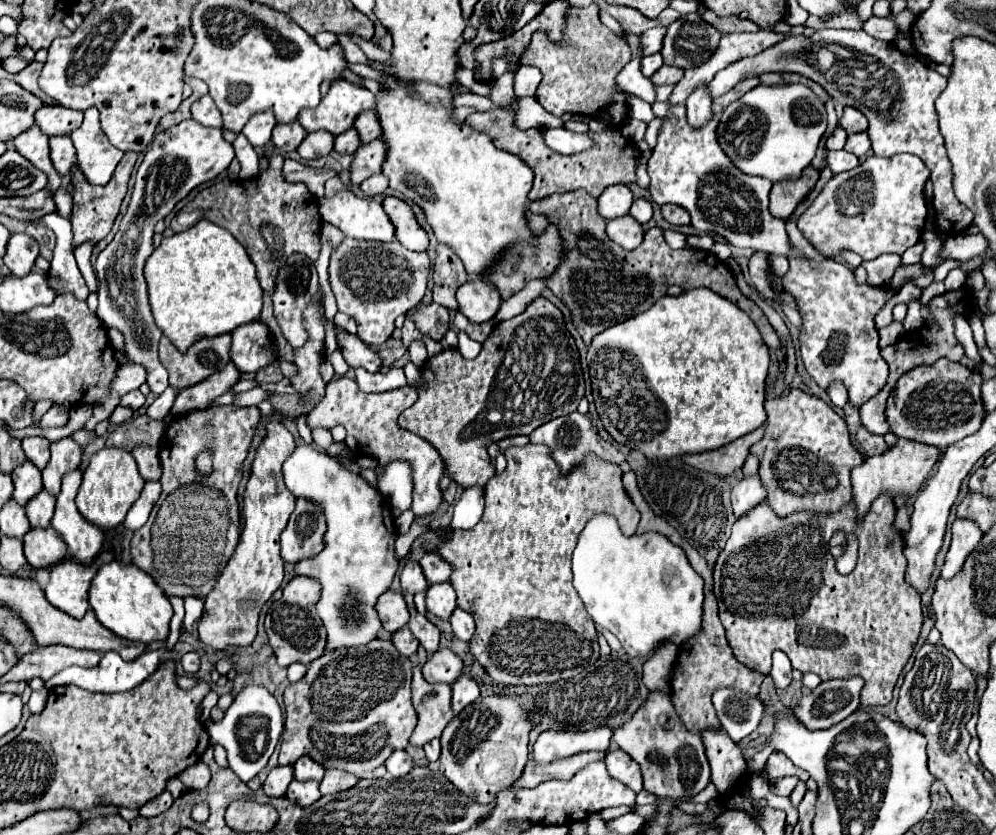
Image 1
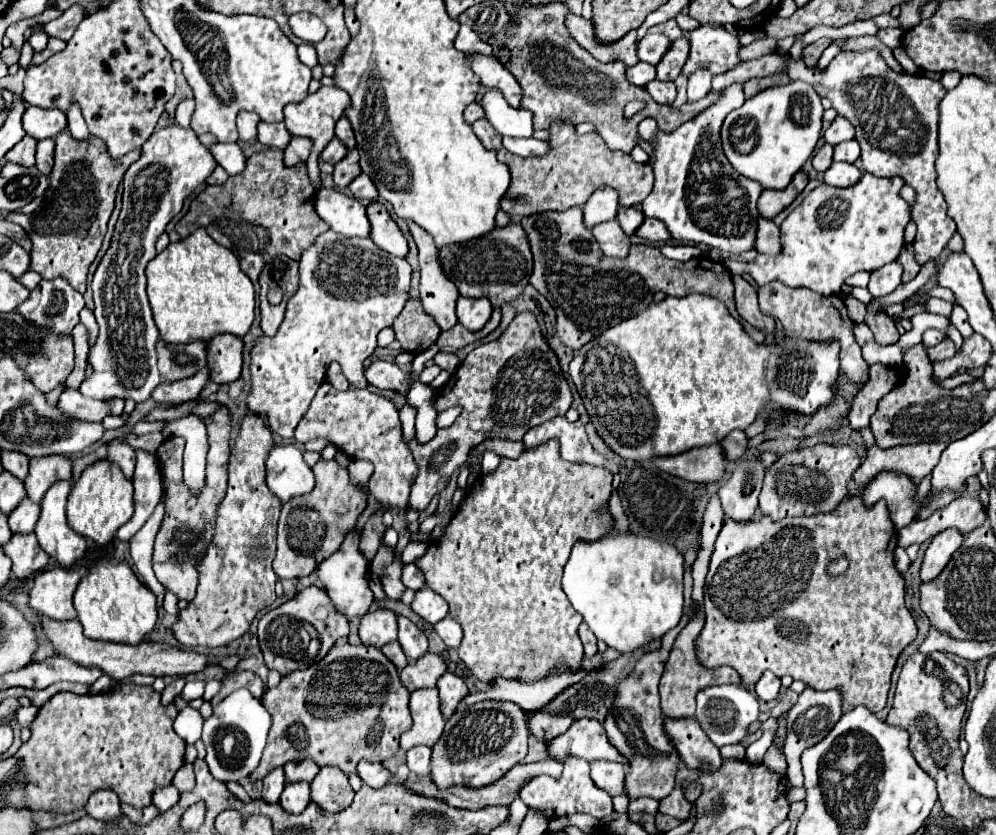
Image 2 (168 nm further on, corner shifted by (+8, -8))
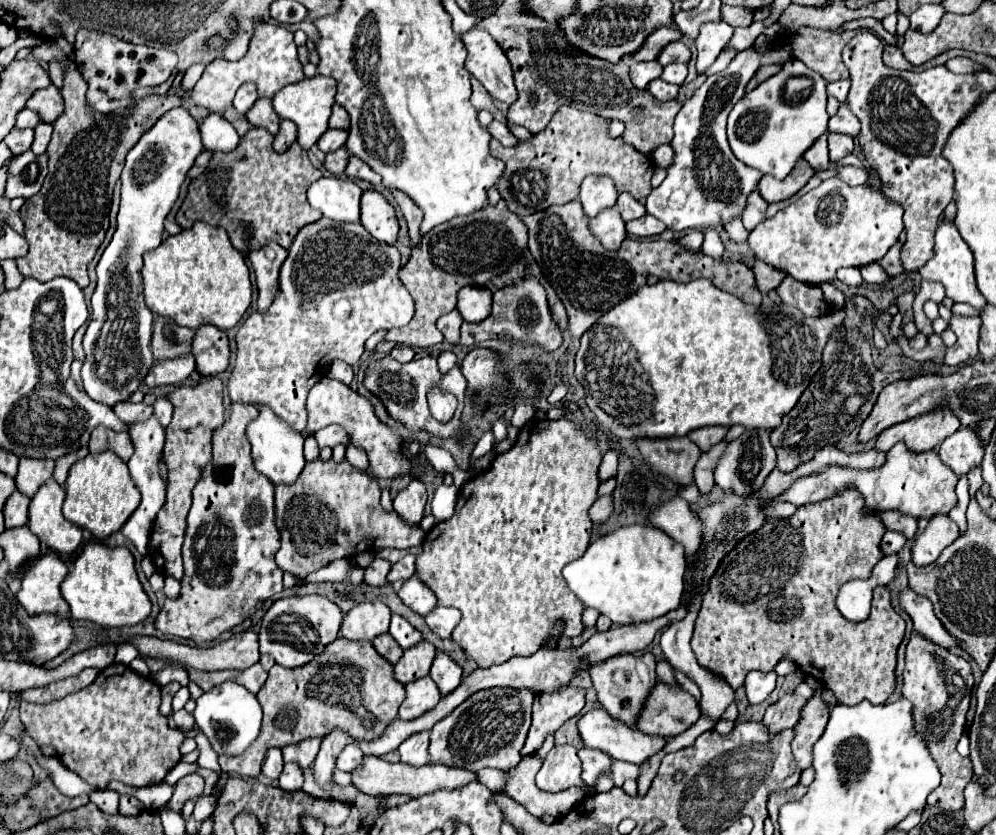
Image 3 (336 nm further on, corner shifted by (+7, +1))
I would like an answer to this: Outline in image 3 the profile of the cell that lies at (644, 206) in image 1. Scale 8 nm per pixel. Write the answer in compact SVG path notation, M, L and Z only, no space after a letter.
M622 192L618 196L618 202L616 202L616 210L622 214L624 222L630 222L630 220L636 220L636 218L642 218L646 214L646 208L642 202L634 200L628 192Z

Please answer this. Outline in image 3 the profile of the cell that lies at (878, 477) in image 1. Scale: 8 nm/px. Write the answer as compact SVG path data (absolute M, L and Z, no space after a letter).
M940 408L922 418L906 420L894 428L884 430L878 436L874 450L888 452L896 442L904 442L912 452L928 452L942 444L942 440L952 436L958 428L960 420L950 410Z

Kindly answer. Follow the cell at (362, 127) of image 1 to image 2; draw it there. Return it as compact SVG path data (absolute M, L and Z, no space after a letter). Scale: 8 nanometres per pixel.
M341 117L335 125L335 137L347 147L347 149L355 149L355 137L353 137L353 129L347 117Z

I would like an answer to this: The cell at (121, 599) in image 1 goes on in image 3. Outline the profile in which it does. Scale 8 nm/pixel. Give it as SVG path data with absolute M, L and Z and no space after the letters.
M88 542L76 562L72 564L66 580L60 586L62 596L70 604L70 614L76 620L86 620L102 628L124 628L144 622L152 610L128 548L108 548L100 542Z

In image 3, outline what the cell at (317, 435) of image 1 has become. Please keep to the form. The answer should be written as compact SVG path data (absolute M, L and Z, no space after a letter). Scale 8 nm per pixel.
M348 460L308 462L294 484L278 484L276 526L282 538L276 564L280 570L300 578L328 566L332 560L350 558L366 550L420 546L426 534L420 524L408 524L396 512L384 512L378 482L368 472L354 468Z

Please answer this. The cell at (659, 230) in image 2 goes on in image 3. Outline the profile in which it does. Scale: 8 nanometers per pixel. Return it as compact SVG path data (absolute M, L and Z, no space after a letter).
M650 214L626 224L626 232L630 236L658 236L664 230L666 230L666 224L662 224L658 218L650 216Z

